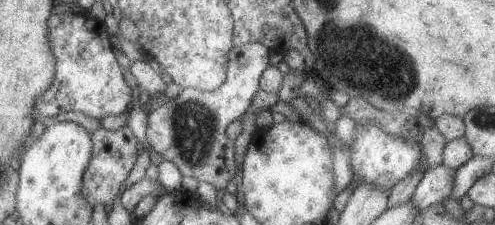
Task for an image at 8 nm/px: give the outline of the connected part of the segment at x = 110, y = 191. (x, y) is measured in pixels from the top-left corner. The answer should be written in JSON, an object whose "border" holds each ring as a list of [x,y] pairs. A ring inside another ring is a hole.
{"border":[[[128,126],[113,131],[107,131],[100,127],[88,132],[93,147],[89,163],[87,163],[81,179],[81,197],[93,209],[93,206],[98,204],[104,206],[107,203],[113,203],[113,199],[119,193],[129,171],[131,171],[131,167],[135,163],[135,158],[138,156],[136,149],[138,141]]]}

